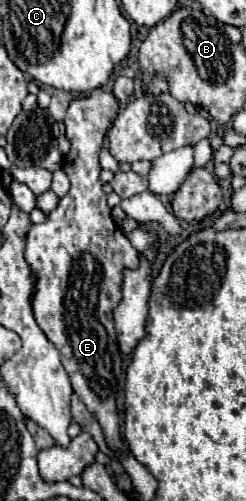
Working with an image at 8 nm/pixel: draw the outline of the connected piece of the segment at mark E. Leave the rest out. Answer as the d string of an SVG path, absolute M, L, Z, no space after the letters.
M103 88L71 100L65 116L71 150L63 160L71 190L59 200L57 208L49 212L47 222L33 224L27 234L25 258L37 278L37 292L33 296L35 320L45 336L57 346L75 394L97 418L109 450L119 460L123 440L115 410L115 394L123 374L123 356L117 344L113 310L121 302L123 270L135 270L139 266L139 254L113 222L107 194L99 178L99 150L117 110L117 98Z

